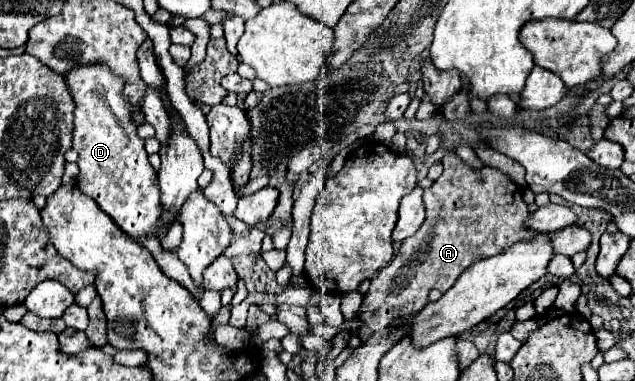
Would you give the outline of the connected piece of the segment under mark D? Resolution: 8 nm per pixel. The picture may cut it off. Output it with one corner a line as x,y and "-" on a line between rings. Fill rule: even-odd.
80,66
74,68
68,76
68,86
72,90
72,96
76,100
74,110
74,150
80,154
78,166
80,166
80,184
78,188
92,196
96,204
134,240
142,236
154,236
156,224
160,216
160,190
156,184
156,170
148,162
148,154
144,150
144,140
136,134
136,124
130,120
130,106
122,100
122,88
124,82
114,76
106,66

